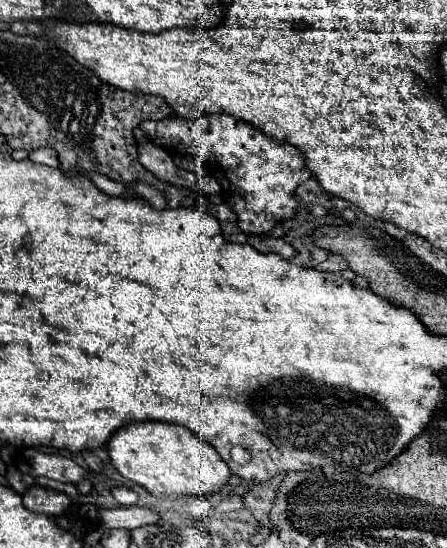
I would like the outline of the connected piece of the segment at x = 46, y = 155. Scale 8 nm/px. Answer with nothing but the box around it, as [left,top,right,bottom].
[34,148,58,166]

